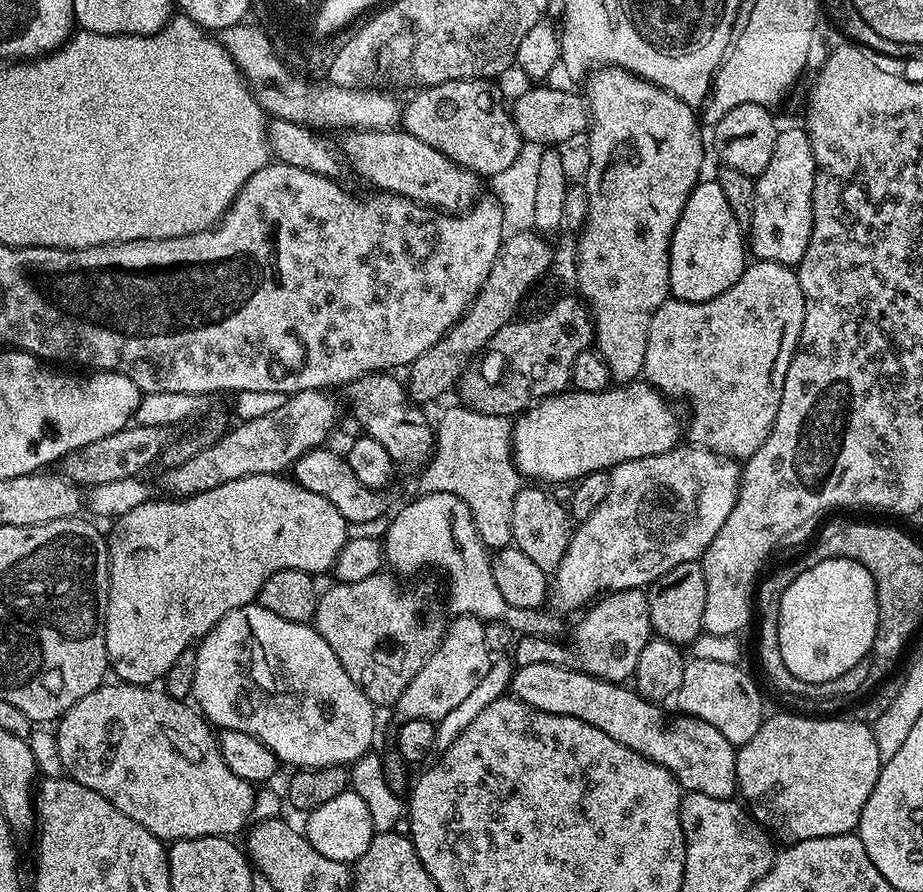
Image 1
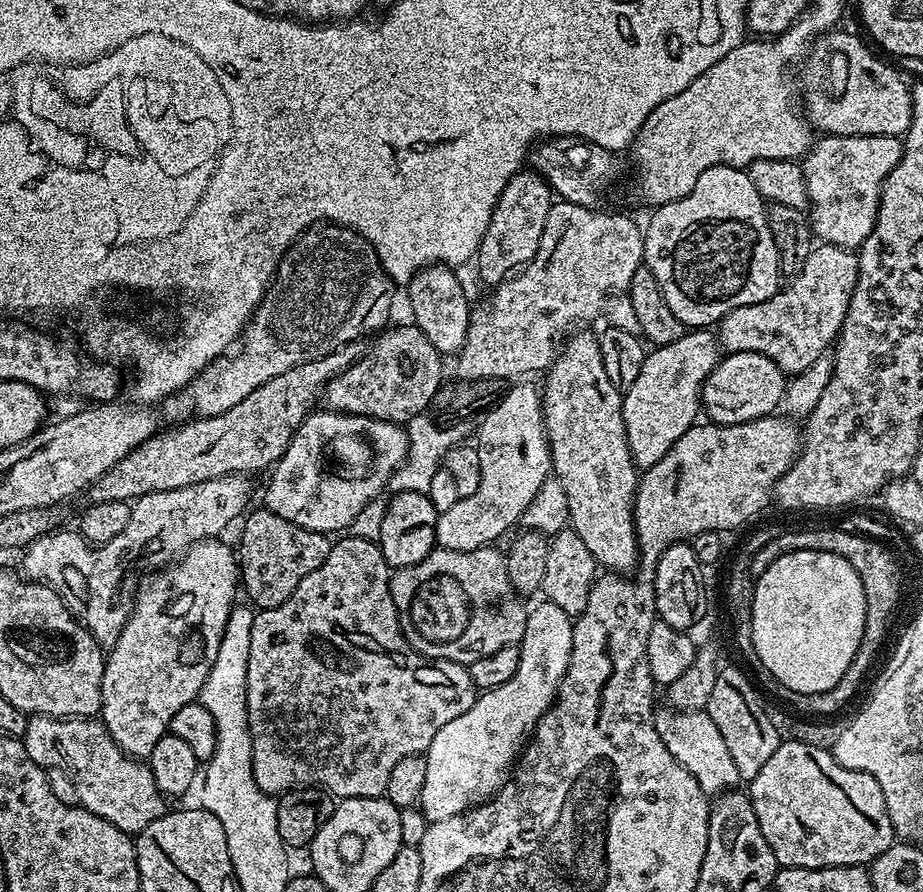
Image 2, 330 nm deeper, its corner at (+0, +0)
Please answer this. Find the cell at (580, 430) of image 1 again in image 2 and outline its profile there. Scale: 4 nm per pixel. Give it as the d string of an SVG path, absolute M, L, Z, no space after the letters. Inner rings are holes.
M729 352L716 363L716 368L708 375L704 388L700 391L703 415L714 424L741 424L763 416L771 416L780 407L785 385L785 372L770 358L753 352Z

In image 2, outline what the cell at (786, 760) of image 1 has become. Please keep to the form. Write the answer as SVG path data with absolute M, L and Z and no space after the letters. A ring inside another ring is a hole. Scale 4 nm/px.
M786 740L762 770L750 782L750 799L758 826L774 850L774 858L780 868L837 868L838 866L871 865L897 839L892 829L890 814L886 810L886 798L882 786L870 774L862 770L850 770L832 756L831 751L818 746L806 746L806 742Z

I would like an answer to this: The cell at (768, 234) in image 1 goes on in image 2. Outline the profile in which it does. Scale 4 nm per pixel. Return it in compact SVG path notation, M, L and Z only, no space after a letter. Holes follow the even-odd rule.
M821 135L802 160L813 237L839 248L859 249L874 230L880 188L903 156L898 136Z

